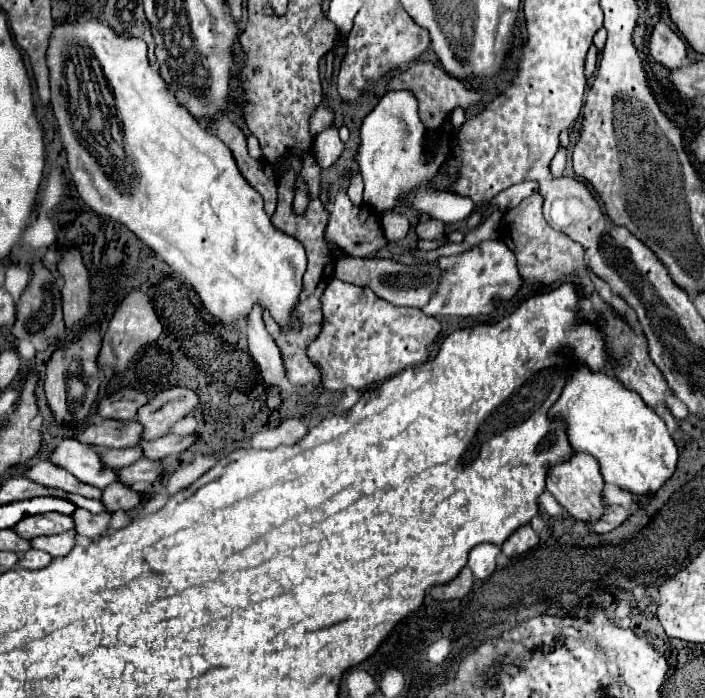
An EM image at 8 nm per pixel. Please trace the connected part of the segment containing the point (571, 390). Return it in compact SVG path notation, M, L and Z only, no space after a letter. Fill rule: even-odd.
M580 364L574 368L566 380L566 386L558 398L558 402L552 406L548 418L560 418L566 422L566 434L568 442L574 450L592 454L600 464L600 474L604 482L616 484L622 490L634 492L634 494L650 494L662 488L662 484L674 474L676 462L678 462L678 450L676 444L664 424L664 420L650 410L642 398L628 390L616 376L608 376L606 372L592 372L588 366Z

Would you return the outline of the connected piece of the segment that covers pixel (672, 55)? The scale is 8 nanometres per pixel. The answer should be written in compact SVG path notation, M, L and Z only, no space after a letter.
M658 22L652 28L652 34L648 38L648 50L658 64L672 70L680 68L688 58L684 40L674 30L670 30L664 22Z

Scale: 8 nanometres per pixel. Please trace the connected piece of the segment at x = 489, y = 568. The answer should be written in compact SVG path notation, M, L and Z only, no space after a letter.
M478 544L468 554L468 568L474 578L484 580L496 570L496 556L500 554L500 546L496 544Z

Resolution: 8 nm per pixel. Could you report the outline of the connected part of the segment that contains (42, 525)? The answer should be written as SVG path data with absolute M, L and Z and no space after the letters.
M36 514L22 518L14 528L12 528L20 538L32 540L36 536L50 536L50 534L62 534L66 530L72 530L72 518L64 514Z

